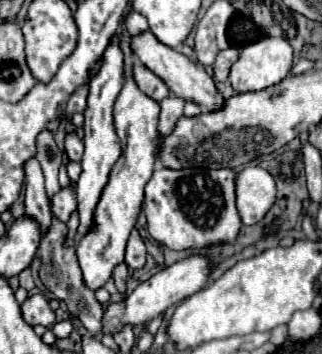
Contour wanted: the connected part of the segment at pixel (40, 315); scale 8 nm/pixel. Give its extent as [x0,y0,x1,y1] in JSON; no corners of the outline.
[21,295,55,329]

